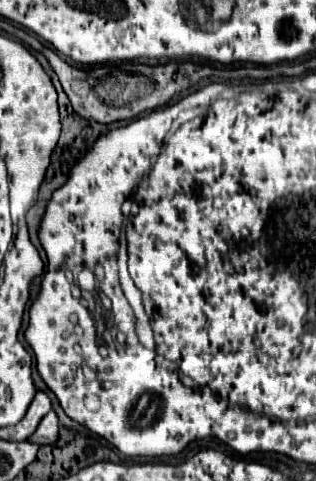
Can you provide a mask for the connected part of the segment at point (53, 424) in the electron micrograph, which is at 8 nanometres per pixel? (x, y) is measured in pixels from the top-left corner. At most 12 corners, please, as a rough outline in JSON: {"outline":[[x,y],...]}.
{"outline":[[51,410],[31,434],[33,444],[53,444],[59,434]]}

